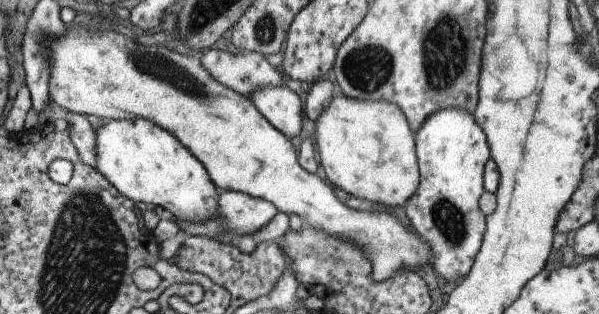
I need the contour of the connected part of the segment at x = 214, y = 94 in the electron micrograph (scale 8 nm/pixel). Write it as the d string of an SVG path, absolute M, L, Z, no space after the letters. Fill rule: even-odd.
M64 24L62 35L44 33L40 39L40 43L46 45L47 93L56 105L68 112L84 116L94 115L102 119L138 117L152 121L154 125L174 135L182 146L198 159L218 193L238 191L250 197L264 199L284 215L297 215L305 226L324 231L324 235L328 237L350 241L354 247L358 247L358 251L362 251L362 257L368 259L371 267L370 279L374 283L382 283L384 279L394 277L394 273L398 271L414 273L422 266L432 267L430 261L434 259L434 251L430 251L430 243L422 243L422 237L418 237L416 231L408 231L386 208L383 212L366 213L350 209L338 201L335 189L326 185L326 179L322 180L315 173L304 171L300 167L290 141L257 113L250 100L214 81L202 67L200 59L176 53L164 46L140 45L112 29L90 31L78 24L69 29L70 26Z

